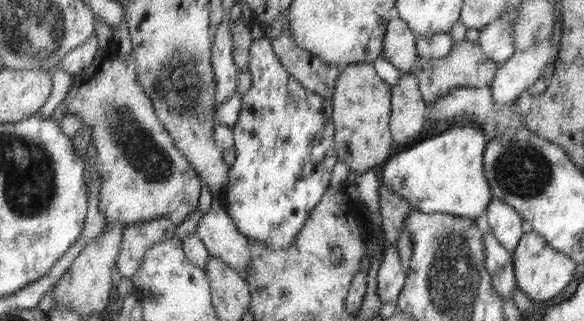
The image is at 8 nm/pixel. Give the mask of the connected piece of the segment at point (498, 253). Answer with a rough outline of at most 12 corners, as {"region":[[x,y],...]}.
{"region":[[485,234],[487,269],[503,299],[517,288],[513,252]]}

